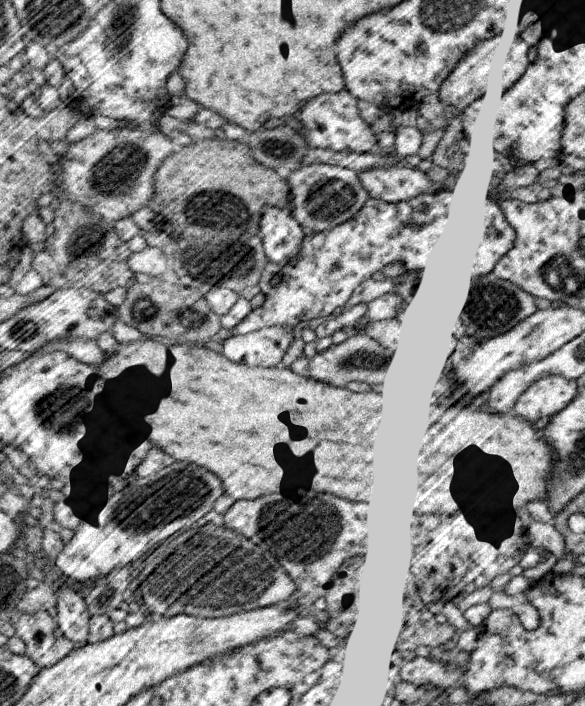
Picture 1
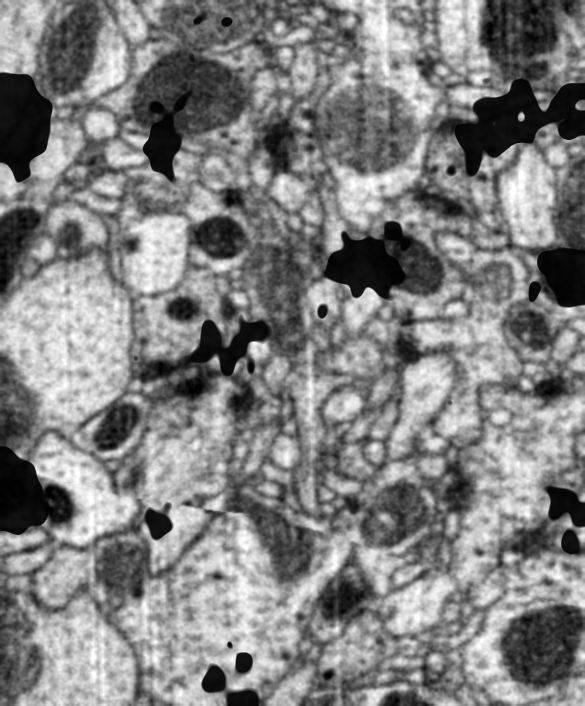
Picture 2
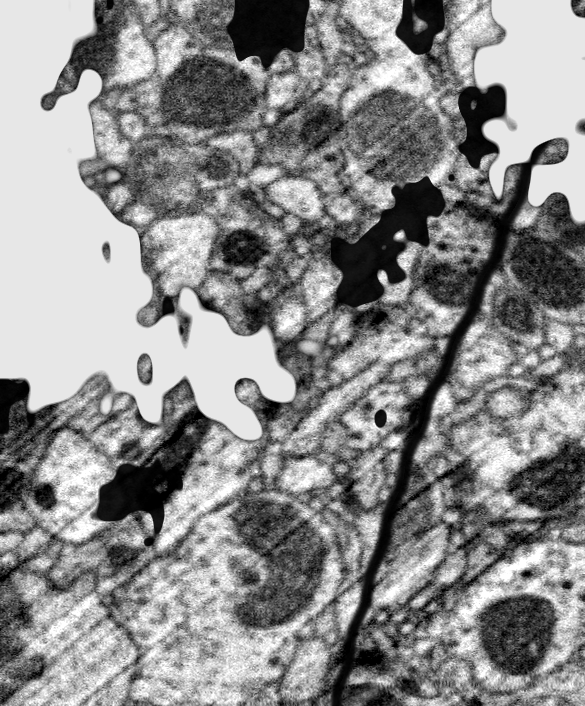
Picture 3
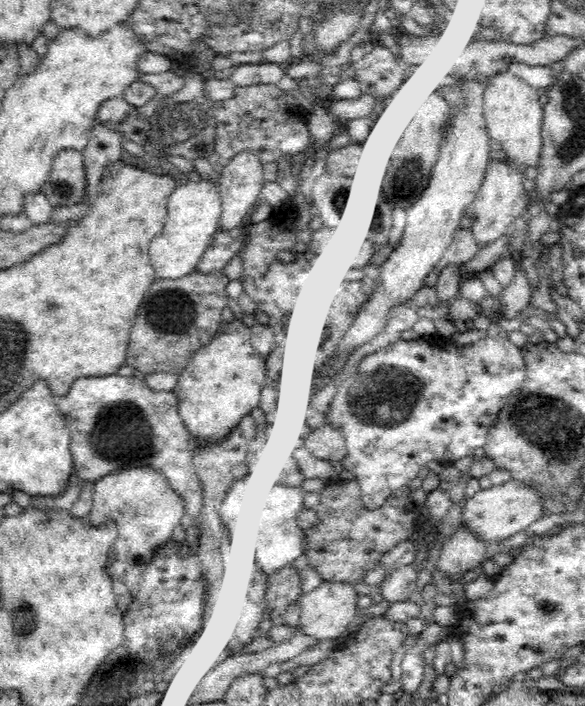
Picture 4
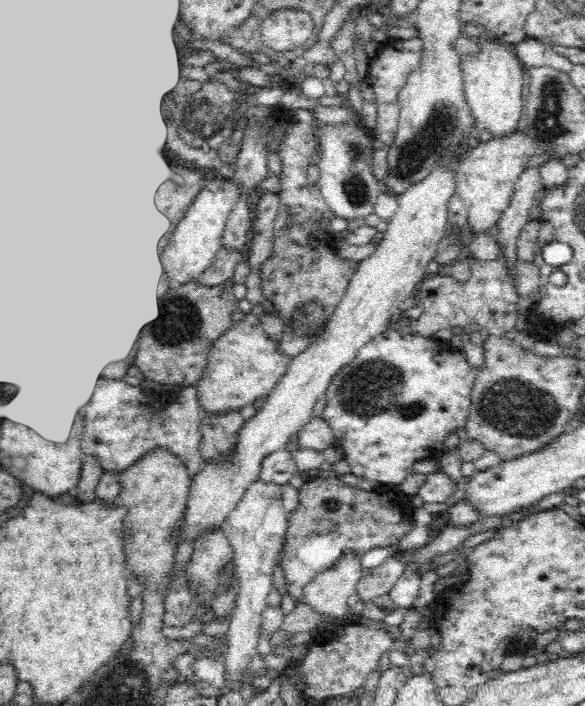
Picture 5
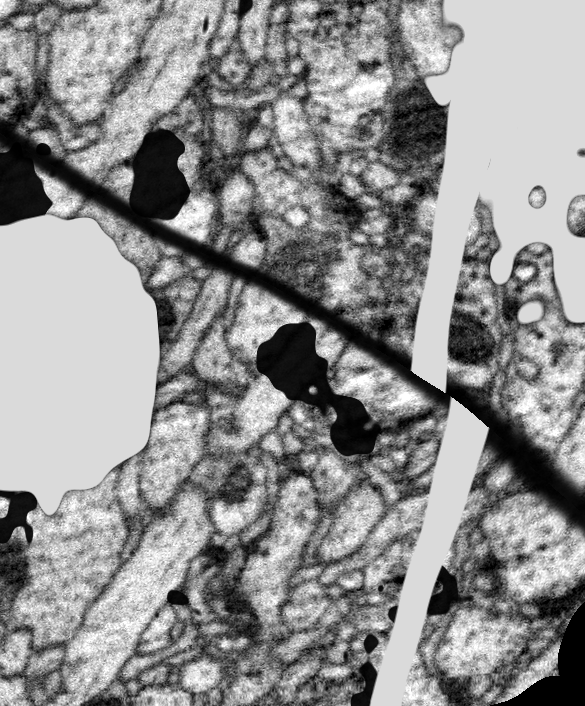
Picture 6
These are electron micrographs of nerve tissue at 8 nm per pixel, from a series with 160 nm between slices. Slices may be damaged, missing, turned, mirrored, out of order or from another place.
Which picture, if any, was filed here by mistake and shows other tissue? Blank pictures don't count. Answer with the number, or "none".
1

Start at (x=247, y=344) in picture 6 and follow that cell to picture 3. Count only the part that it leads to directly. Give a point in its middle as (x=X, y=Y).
(x=205, y=462)

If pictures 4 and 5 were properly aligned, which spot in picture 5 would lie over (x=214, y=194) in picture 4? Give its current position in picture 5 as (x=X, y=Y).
(x=226, y=200)

